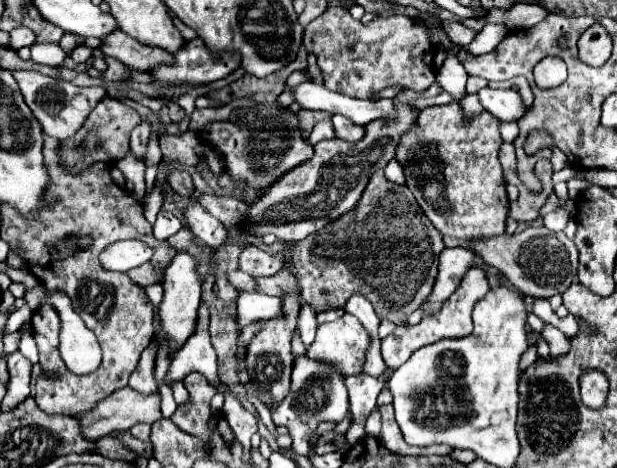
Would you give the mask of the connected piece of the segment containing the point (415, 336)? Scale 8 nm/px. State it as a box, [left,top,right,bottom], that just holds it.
[381,267,489,369]

